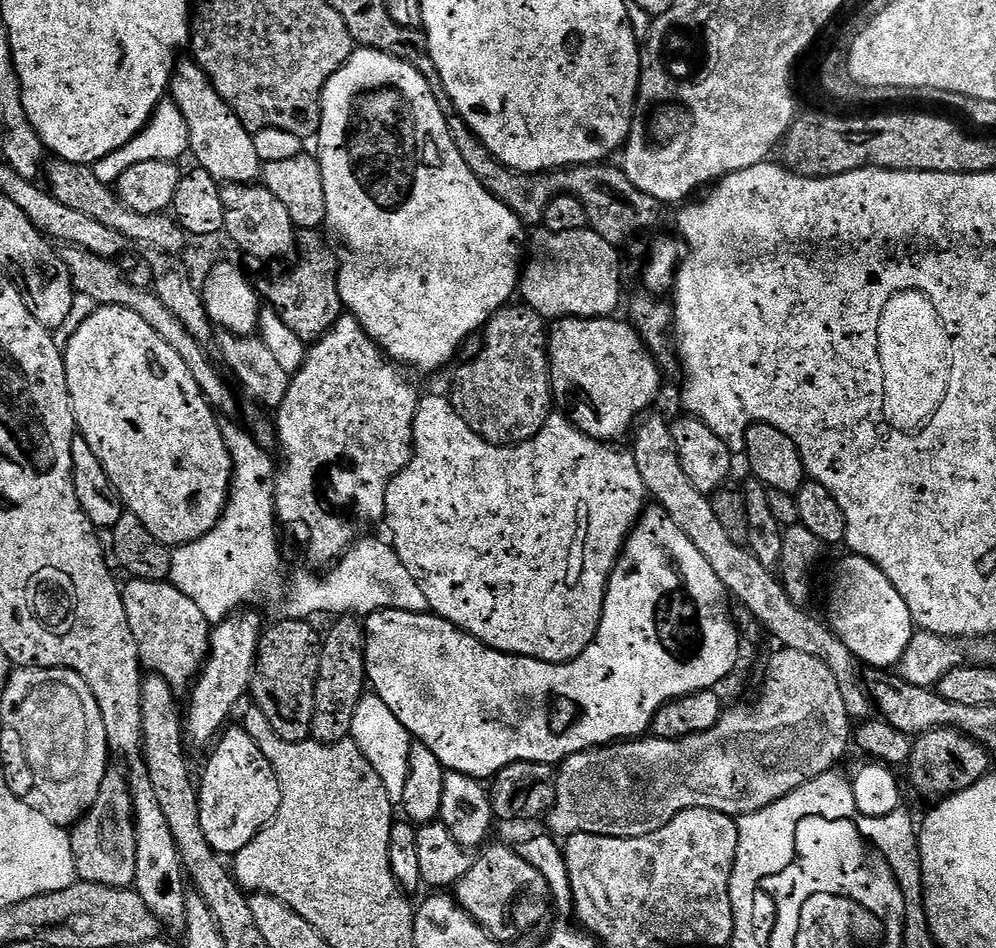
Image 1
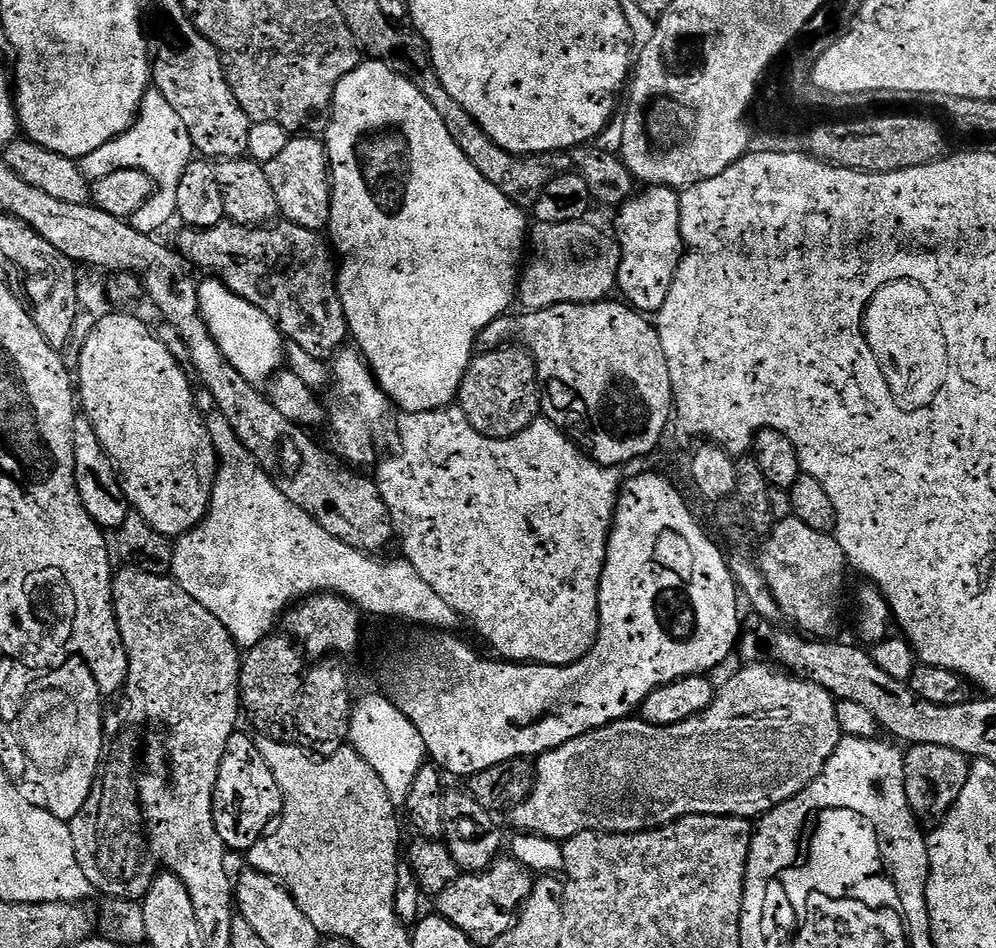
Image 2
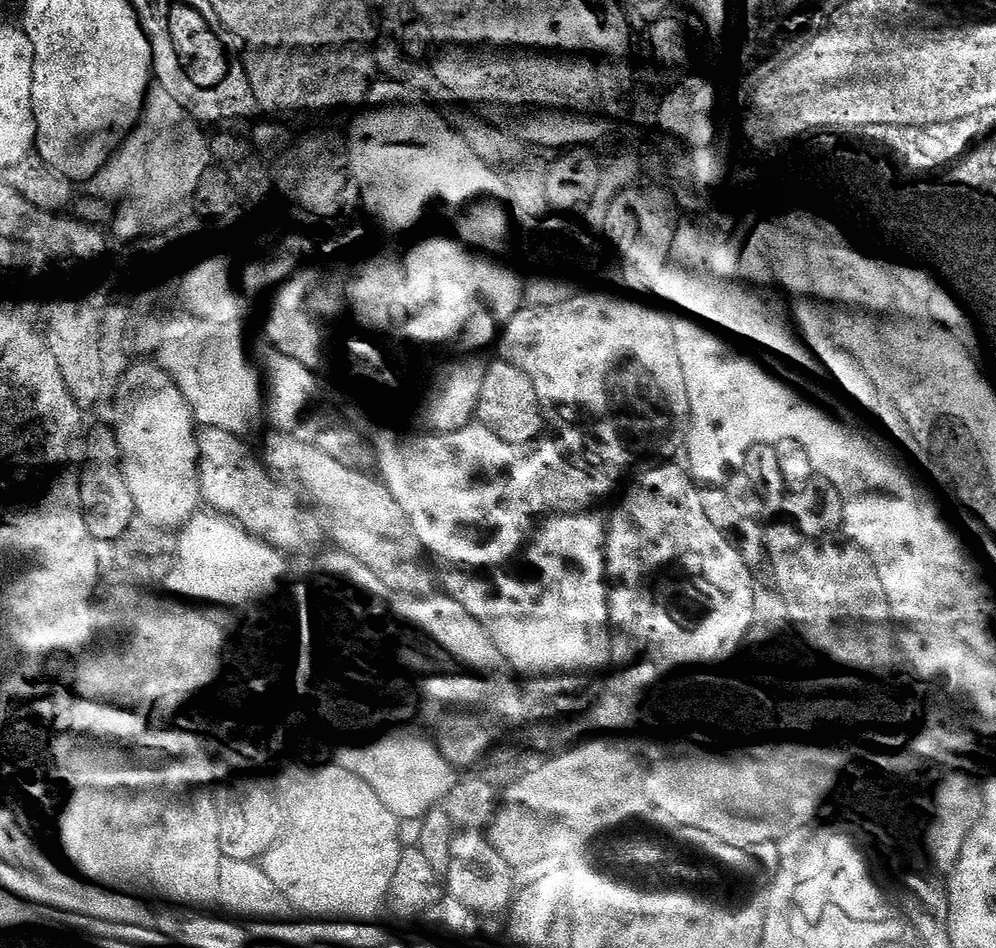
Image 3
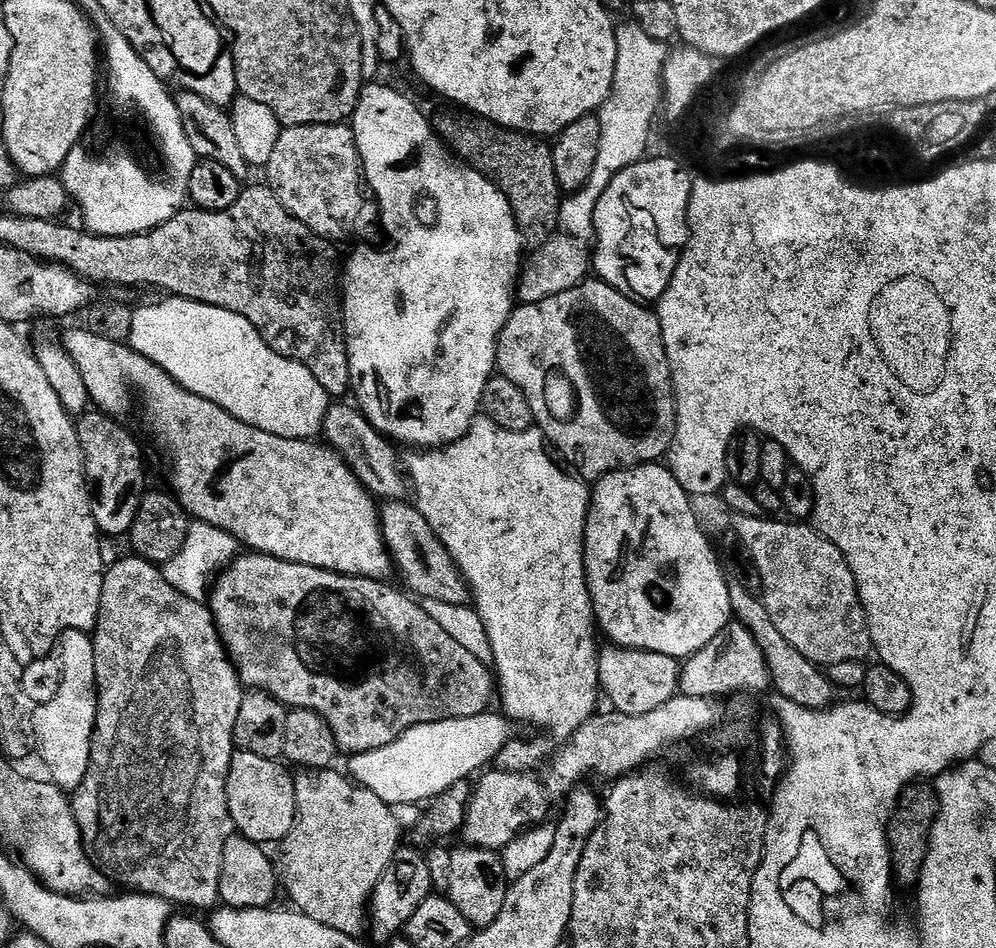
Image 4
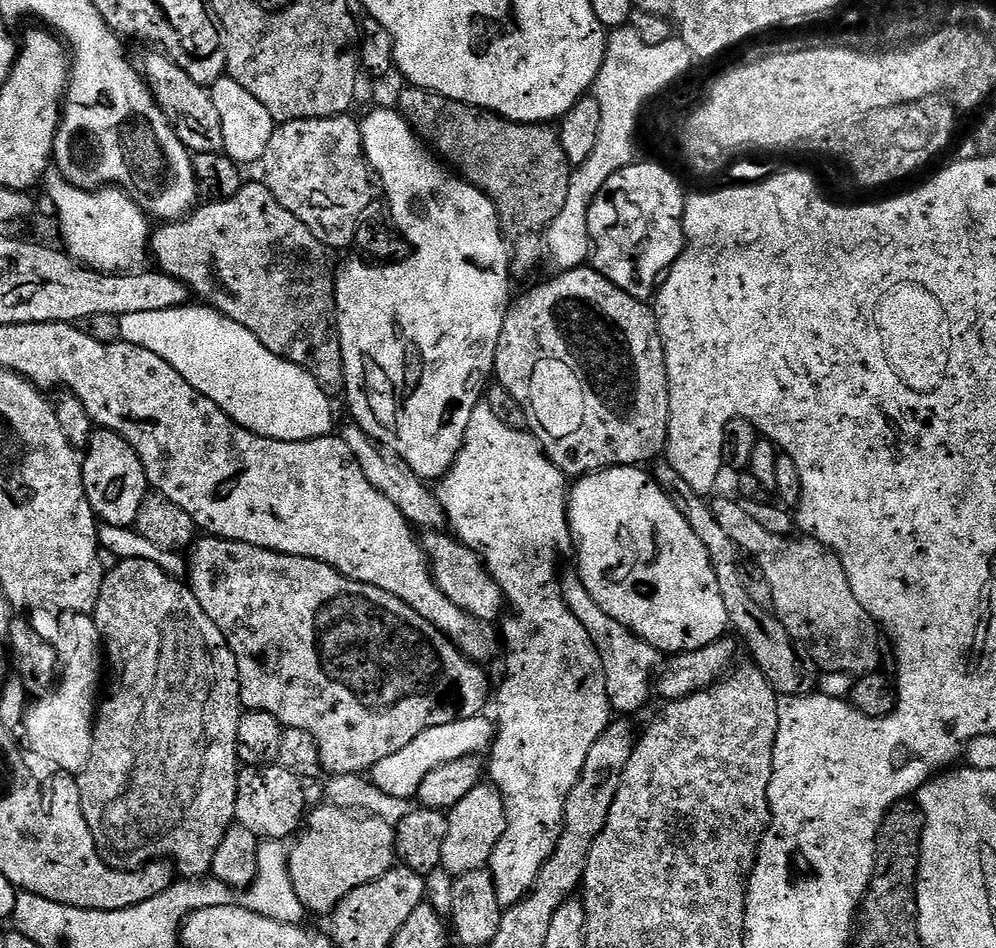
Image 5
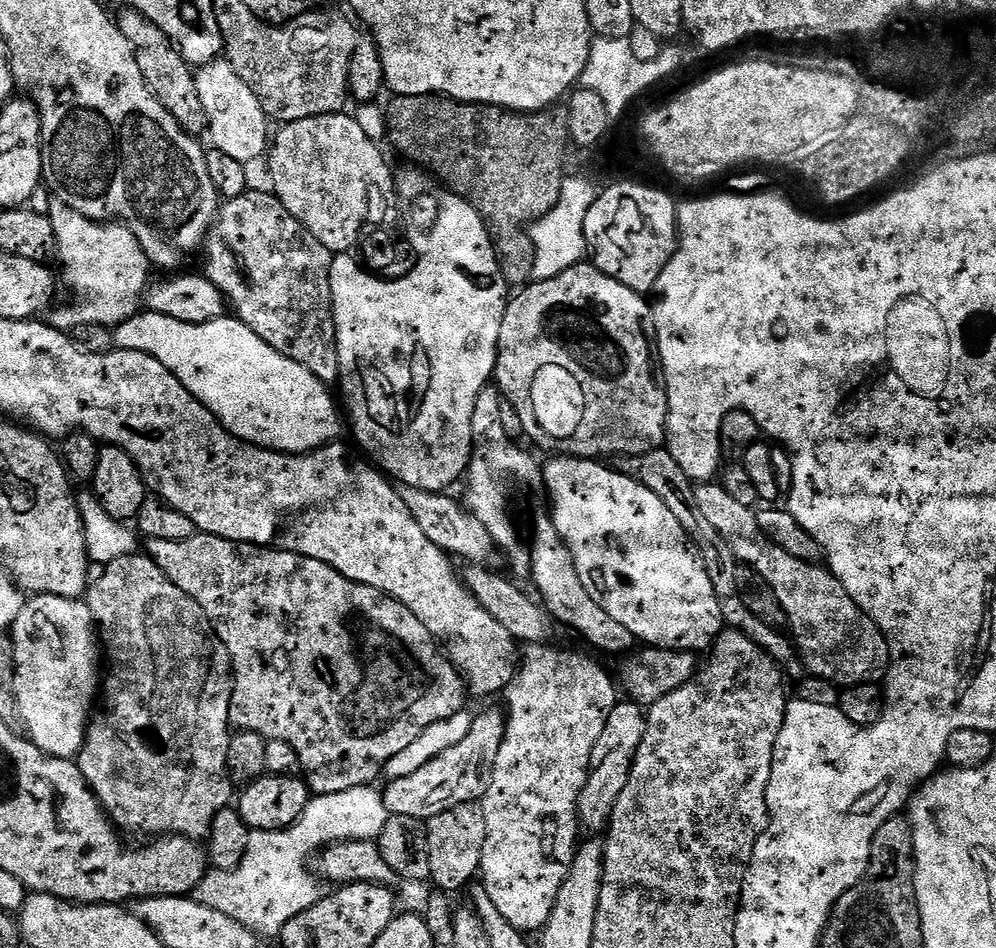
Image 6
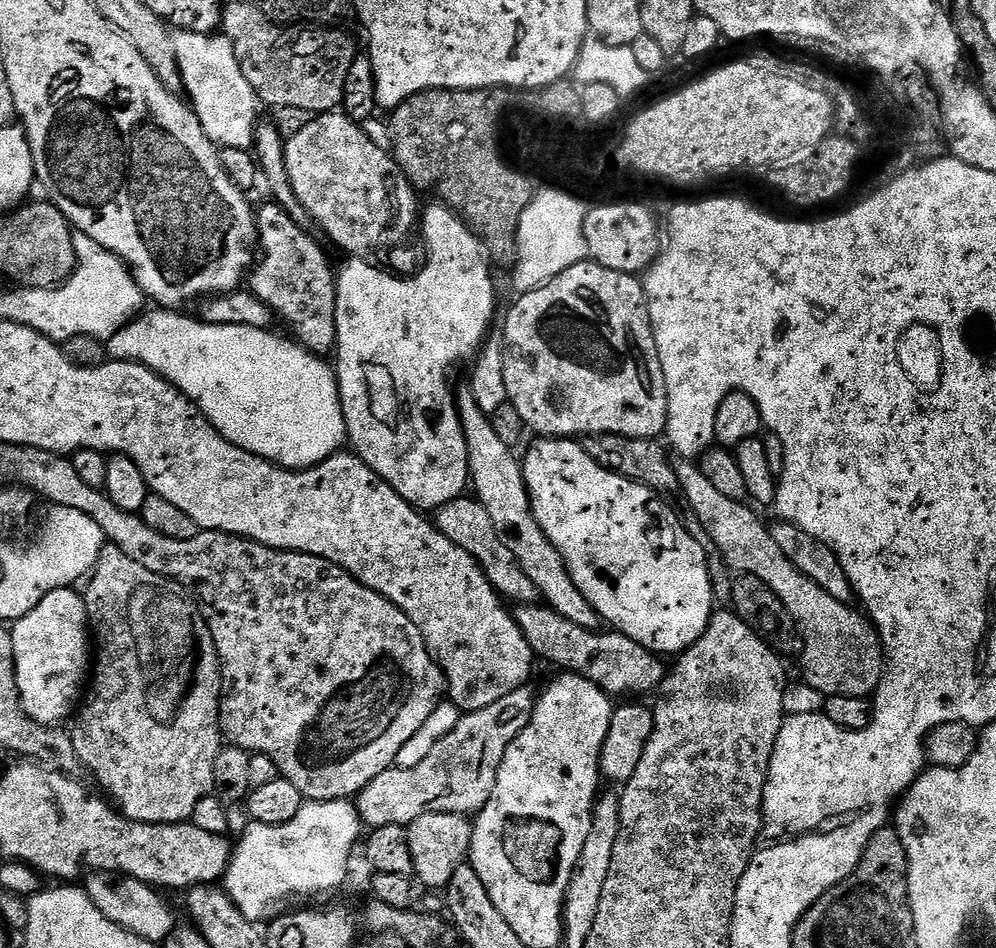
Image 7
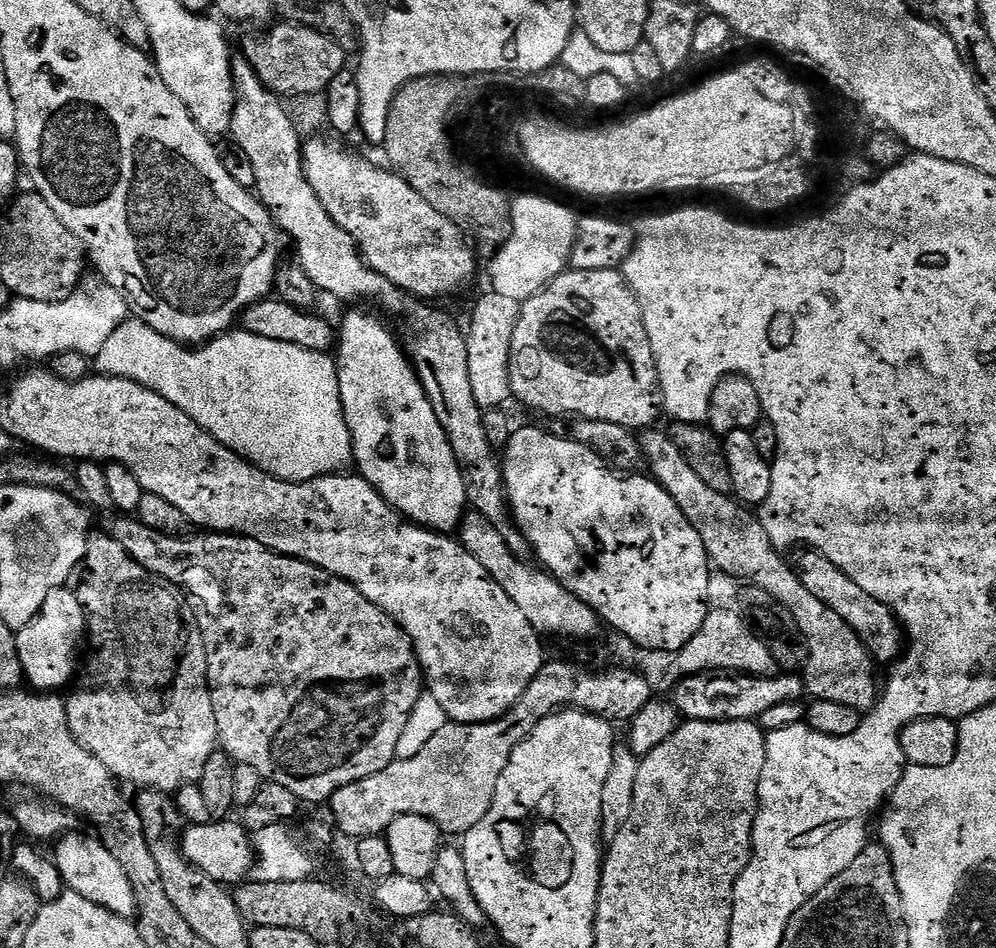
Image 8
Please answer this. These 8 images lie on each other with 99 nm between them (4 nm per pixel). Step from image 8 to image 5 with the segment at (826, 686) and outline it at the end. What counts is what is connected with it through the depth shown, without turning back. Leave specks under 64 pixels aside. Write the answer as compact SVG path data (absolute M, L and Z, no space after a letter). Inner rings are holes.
M712 500L710 504L714 518L734 538L741 553L756 556L756 564L760 567L759 575L767 580L772 591L772 608L781 624L792 637L797 649L821 673L833 672L834 674L846 674L853 678L869 676L872 672L880 672L880 640L882 632L872 615L864 609L862 602L854 594L850 586L850 578L842 566L835 552L829 552L828 547L811 538L796 540L792 536L779 536L770 534L763 526L754 522L750 514L746 514L743 503L735 504L732 500Z

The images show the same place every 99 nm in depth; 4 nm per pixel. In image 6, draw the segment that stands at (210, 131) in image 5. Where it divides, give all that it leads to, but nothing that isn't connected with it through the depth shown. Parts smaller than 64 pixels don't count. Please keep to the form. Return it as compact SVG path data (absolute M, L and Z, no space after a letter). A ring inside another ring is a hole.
M133 8L123 9L119 14L120 29L130 46L136 49L138 70L142 70L142 78L148 83L148 88L162 102L162 106L170 110L184 132L197 138L203 137L208 132L208 116L204 112L202 98L198 98L196 72L185 62L179 48L173 45L164 31L154 26L154 22L150 22L150 18Z

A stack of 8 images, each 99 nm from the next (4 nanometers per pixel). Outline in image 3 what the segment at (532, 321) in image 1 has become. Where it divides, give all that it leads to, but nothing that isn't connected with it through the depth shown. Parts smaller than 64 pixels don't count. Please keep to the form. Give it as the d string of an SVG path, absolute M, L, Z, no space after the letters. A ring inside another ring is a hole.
M490 358L478 374L478 382L468 403L470 418L489 436L503 440L516 440L525 436L538 420L538 397L527 373L511 360Z

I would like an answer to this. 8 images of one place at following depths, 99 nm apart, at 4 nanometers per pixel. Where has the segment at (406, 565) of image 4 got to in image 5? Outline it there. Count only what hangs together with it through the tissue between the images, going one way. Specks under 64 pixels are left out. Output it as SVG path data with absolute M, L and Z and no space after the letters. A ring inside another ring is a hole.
M444 530L425 531L422 543L436 584L442 590L442 594L446 594L446 598L454 602L454 606L485 622L496 622L496 619L499 621L505 615L506 601L502 586L498 586L498 582L489 574L484 559L473 548Z

